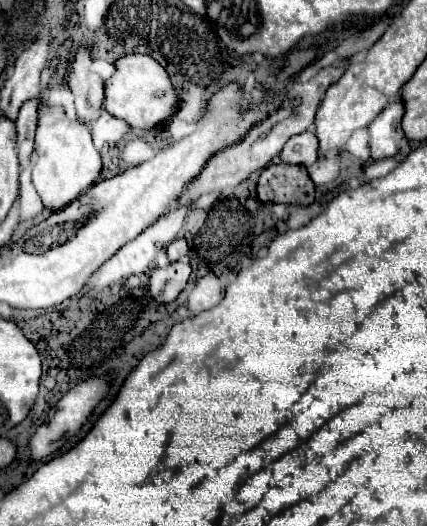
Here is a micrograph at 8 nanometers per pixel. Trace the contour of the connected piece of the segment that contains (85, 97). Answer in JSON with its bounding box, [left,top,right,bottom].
[67,46,103,122]

